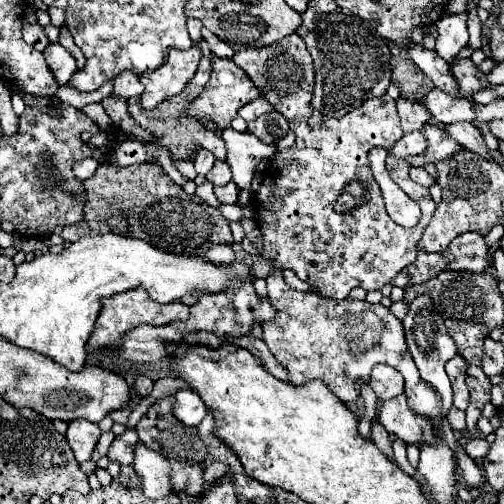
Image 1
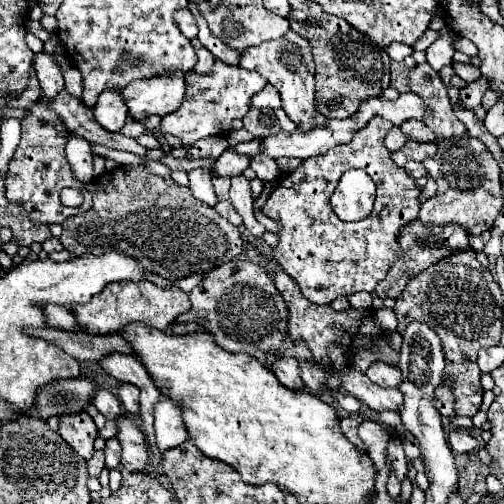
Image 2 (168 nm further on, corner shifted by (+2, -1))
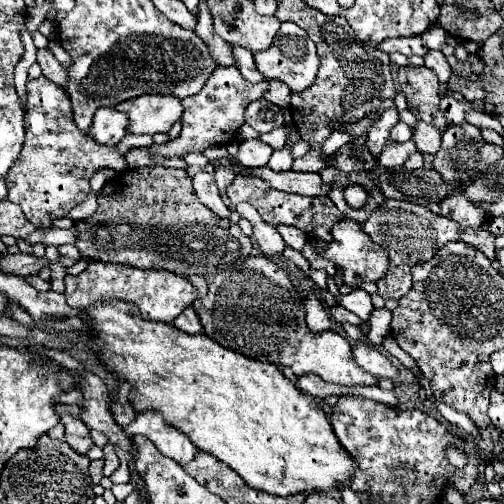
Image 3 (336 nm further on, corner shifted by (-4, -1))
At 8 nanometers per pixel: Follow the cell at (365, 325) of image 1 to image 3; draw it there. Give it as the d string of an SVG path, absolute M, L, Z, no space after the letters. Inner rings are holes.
M308 296L304 300L304 308L306 308L306 322L312 332L322 332L330 328L330 314L318 296Z

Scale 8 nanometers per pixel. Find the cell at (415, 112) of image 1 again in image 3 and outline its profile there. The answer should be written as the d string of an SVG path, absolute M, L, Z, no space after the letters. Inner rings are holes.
M418 122L414 136L412 136L418 152L424 156L434 156L440 150L440 138L442 138L440 130L426 122Z

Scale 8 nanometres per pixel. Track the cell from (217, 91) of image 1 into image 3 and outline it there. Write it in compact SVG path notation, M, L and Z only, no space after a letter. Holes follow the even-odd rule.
M220 66L214 70L214 74L208 78L208 82L204 84L202 92L198 92L196 96L190 96L186 100L182 100L184 112L182 112L182 132L176 140L170 140L166 144L160 144L156 148L132 148L126 154L128 166L130 168L144 168L144 166L156 166L154 164L154 156L164 156L164 158L172 158L172 156L186 156L190 152L204 152L208 146L214 144L230 144L236 134L238 128L244 124L244 110L252 100L258 100L264 96L264 92L268 90L268 82L258 82L258 84L250 84L248 80L242 78L242 74L238 72L236 66Z

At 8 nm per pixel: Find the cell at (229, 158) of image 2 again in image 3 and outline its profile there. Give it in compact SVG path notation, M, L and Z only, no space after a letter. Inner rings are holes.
M244 140L244 142L240 142L238 162L246 168L260 168L260 166L268 164L272 152L274 152L272 146L264 144L262 140Z

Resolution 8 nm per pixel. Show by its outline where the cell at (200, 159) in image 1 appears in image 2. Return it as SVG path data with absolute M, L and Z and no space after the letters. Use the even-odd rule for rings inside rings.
M210 168L190 170L188 178L190 178L190 192L194 198L202 200L208 206L214 206L218 202L214 196L214 188L212 188L212 170Z

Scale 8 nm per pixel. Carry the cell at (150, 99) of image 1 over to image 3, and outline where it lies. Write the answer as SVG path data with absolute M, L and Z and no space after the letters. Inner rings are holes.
M144 94L116 106L118 112L128 116L130 134L166 134L182 116L182 102L172 96Z

